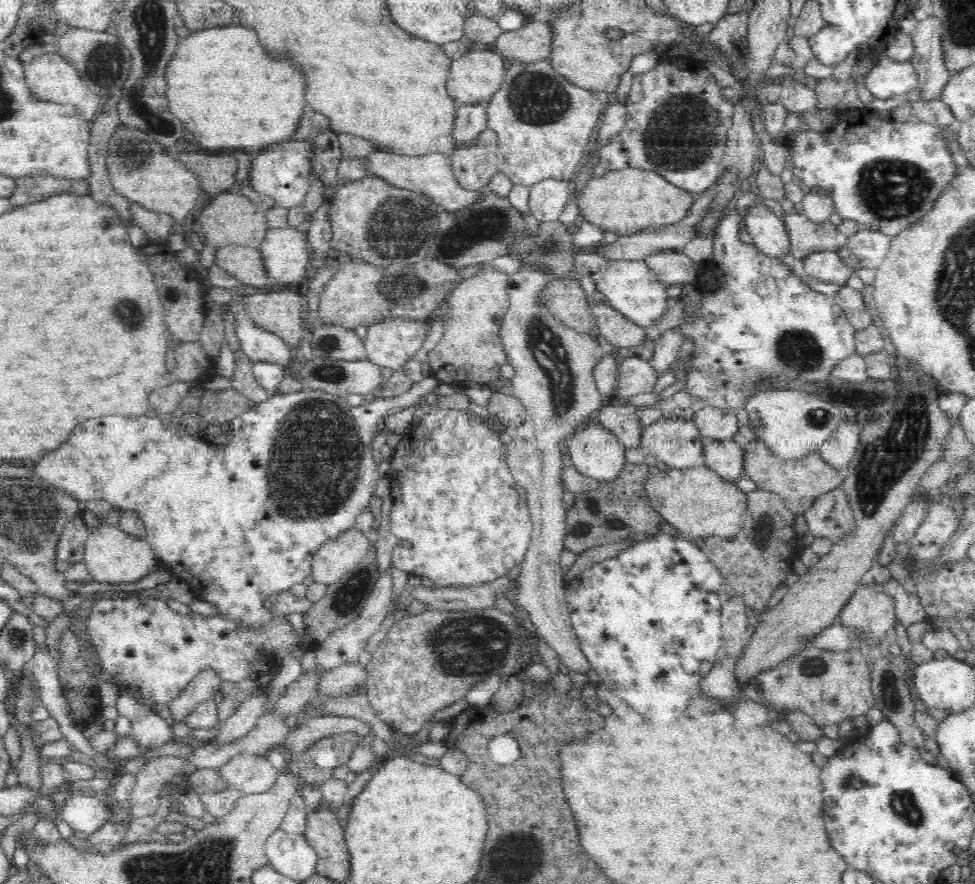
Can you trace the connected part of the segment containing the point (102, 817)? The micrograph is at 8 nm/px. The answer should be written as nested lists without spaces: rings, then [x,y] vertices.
[[[70,795],[61,810],[61,819],[74,831],[95,833],[111,818],[109,804],[84,795]]]

